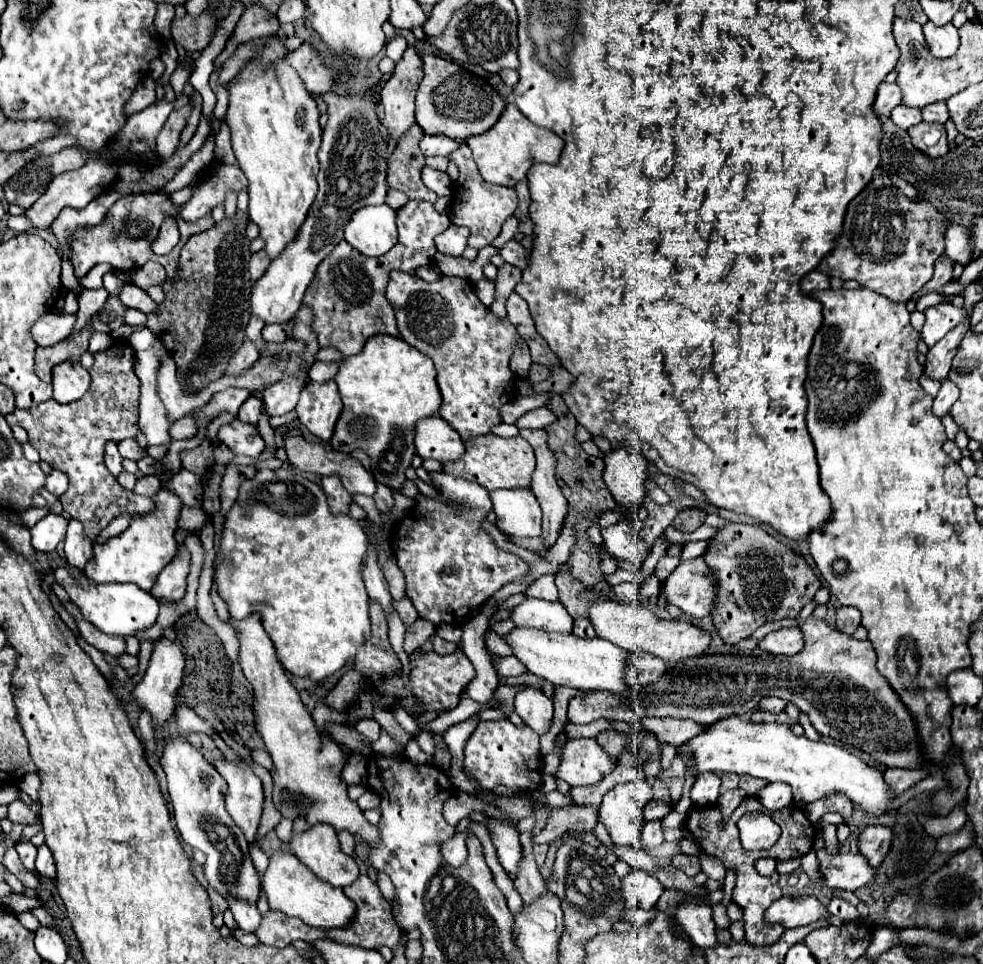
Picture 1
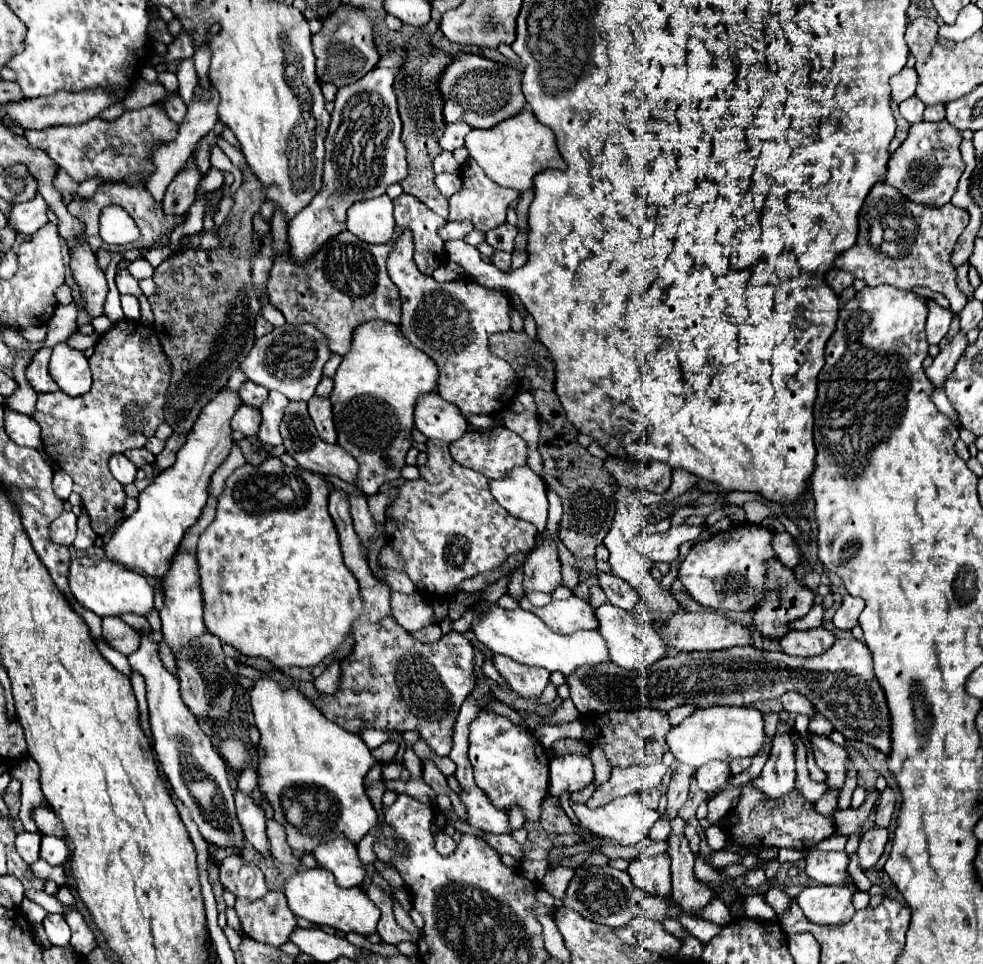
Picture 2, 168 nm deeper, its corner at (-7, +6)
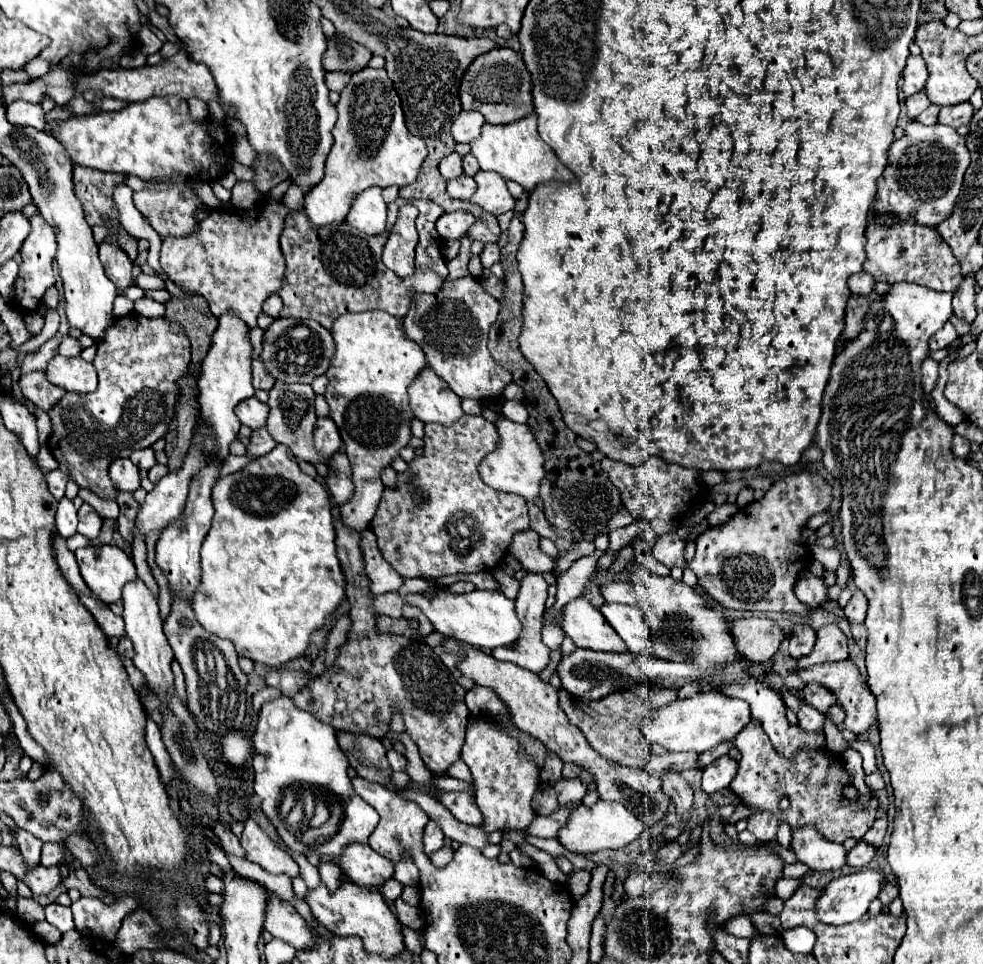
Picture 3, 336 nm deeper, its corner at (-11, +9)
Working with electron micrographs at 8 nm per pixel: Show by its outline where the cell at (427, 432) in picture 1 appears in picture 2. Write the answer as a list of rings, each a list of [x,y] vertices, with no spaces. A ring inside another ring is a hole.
[[[438,392],[420,396],[416,402],[414,426],[426,438],[438,438],[448,444],[460,440],[468,430],[468,422],[460,416],[460,410],[454,404],[448,404]]]

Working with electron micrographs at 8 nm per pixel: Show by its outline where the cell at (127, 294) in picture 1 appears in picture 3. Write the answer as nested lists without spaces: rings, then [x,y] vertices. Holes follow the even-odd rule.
[[[100,243],[100,261],[106,269],[106,275],[114,281],[118,289],[134,285],[132,281],[132,261],[128,255],[114,243]]]

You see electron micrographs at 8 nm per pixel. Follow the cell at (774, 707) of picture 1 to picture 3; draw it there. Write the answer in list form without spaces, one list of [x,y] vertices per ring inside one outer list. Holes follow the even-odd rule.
[[[808,685],[802,689],[802,701],[812,705],[814,709],[818,709],[820,713],[826,713],[826,709],[836,703],[836,697],[832,697],[832,693],[828,693],[828,689],[824,689],[820,685],[818,687]]]

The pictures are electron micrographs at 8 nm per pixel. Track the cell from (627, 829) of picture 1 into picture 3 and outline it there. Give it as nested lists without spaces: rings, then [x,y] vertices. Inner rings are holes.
[[[598,801],[592,807],[580,805],[572,817],[568,819],[566,827],[560,829],[558,841],[574,853],[594,853],[600,849],[620,849],[636,841],[644,833],[644,823],[640,817],[636,817],[632,811],[626,809],[626,805],[618,801]]]

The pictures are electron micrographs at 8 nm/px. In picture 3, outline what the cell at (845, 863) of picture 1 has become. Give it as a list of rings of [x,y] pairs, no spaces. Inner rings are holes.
[[[800,829],[800,833],[794,833],[792,851],[812,871],[836,871],[846,865],[846,849],[840,843],[820,837],[816,829]]]

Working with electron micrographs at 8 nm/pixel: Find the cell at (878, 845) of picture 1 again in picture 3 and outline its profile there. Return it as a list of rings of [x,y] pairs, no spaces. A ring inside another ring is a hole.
[[[860,839],[856,843],[856,847],[848,853],[846,863],[850,867],[854,867],[854,869],[864,869],[876,857],[876,853],[878,853],[878,847],[876,845],[866,845],[866,841]]]

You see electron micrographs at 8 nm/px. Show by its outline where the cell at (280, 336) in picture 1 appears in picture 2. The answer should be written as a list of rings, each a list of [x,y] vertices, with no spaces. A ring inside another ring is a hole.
[[[264,304],[262,310],[260,310],[260,314],[262,314],[272,326],[282,326],[282,324],[286,322],[284,316],[282,316],[282,312],[280,312],[278,308],[274,308],[272,304]]]

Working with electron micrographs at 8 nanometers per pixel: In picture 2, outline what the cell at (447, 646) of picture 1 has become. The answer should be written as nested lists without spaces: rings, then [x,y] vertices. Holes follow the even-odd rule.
[[[426,626],[426,628],[418,630],[418,632],[412,632],[412,636],[416,640],[420,640],[420,642],[436,642],[442,636],[442,632],[440,632],[438,626]]]

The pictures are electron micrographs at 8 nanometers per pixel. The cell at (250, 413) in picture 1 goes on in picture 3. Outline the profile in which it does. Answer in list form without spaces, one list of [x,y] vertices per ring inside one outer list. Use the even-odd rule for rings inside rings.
[[[256,359],[256,361],[252,363],[252,375],[254,375],[254,379],[252,379],[254,389],[270,391],[270,389],[274,387],[274,379],[272,379],[272,377],[268,377],[268,371],[264,369],[264,365],[262,365],[262,361],[260,361],[260,359]]]

